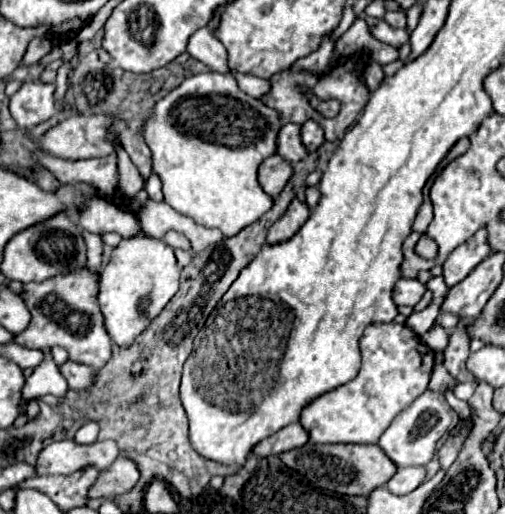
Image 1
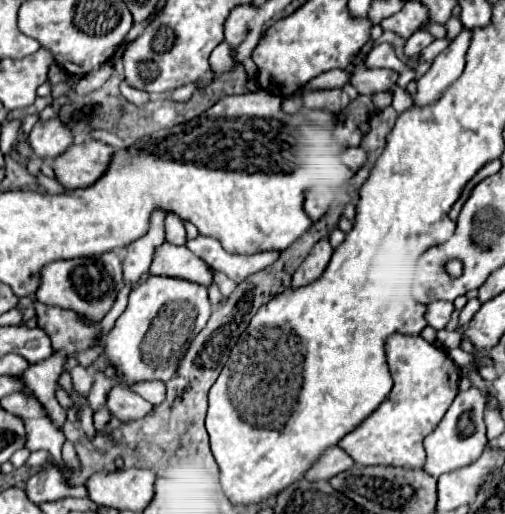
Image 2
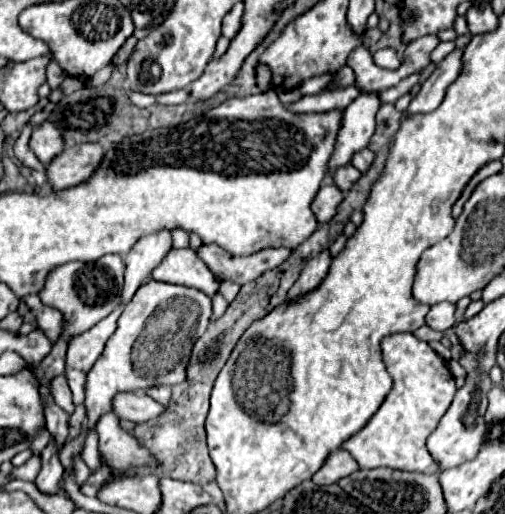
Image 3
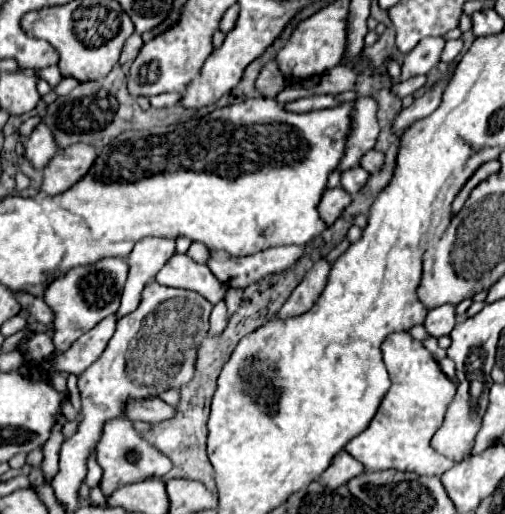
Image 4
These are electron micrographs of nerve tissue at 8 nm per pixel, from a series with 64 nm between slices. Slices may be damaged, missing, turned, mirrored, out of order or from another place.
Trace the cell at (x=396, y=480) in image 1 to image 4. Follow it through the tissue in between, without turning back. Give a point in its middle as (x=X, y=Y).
(x=469, y=482)

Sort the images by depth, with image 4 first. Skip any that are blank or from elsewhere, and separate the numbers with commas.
4, 3, 2, 1

